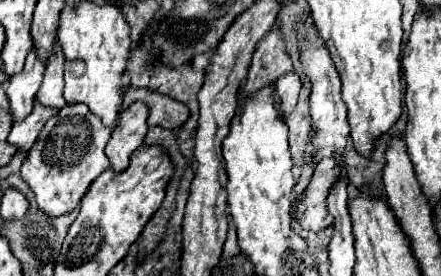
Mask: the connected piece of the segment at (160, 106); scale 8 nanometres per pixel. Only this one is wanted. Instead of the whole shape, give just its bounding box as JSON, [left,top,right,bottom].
[123,88,189,130]

